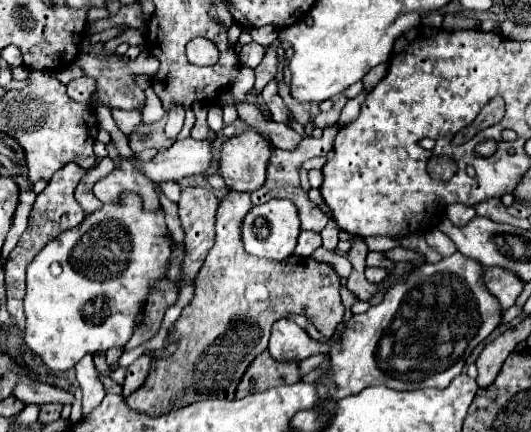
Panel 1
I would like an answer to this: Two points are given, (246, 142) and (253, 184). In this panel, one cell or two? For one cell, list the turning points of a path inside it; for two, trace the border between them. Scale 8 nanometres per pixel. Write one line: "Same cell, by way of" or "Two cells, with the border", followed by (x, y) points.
Same cell, by way of (255, 182)

